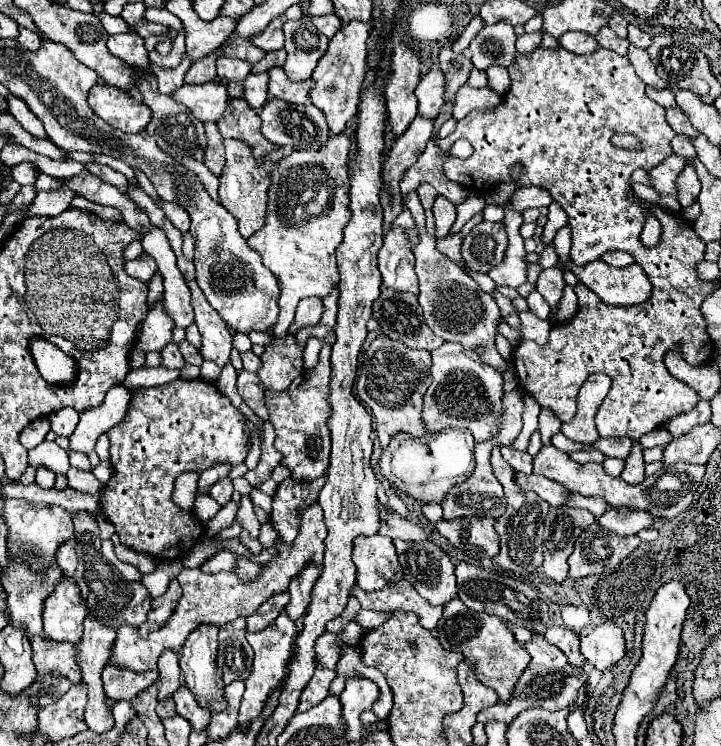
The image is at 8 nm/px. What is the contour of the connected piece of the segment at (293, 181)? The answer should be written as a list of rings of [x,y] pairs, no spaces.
[[[349,121],[343,133],[329,137],[329,143],[319,151],[293,151],[271,173],[269,207],[265,227],[253,233],[247,243],[255,249],[263,265],[275,275],[281,289],[279,319],[273,333],[285,339],[295,317],[295,307],[303,297],[325,297],[339,281],[335,249],[343,239],[343,227],[349,221],[347,195],[347,161],[351,153],[351,133],[355,121]]]

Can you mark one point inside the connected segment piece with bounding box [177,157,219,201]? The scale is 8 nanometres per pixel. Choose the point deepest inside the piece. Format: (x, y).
(210, 182)

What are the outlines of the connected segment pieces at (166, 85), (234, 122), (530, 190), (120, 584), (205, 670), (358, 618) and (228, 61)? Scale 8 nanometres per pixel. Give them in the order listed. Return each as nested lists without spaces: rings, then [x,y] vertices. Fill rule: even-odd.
[[[187,55],[181,57],[181,63],[175,67],[175,69],[167,69],[167,67],[159,67],[159,65],[153,65],[153,73],[157,77],[157,83],[159,83],[159,91],[165,93],[165,95],[171,95],[175,89],[179,89],[185,81],[185,73],[189,71],[191,67],[191,59]]]
[[[229,99],[229,111],[225,111],[223,119],[217,121],[217,127],[223,137],[247,141],[257,159],[277,149],[277,145],[269,143],[261,135],[261,119],[255,109],[245,103],[245,99]]]
[[[523,187],[517,189],[515,195],[511,199],[511,208],[519,213],[523,213],[523,209],[527,207],[547,207],[547,203],[551,203],[551,195],[547,189],[541,187]]]
[[[79,511],[73,515],[75,533],[73,537],[63,543],[63,547],[57,551],[57,563],[61,567],[63,577],[73,579],[81,589],[81,599],[85,607],[89,609],[89,615],[93,619],[101,619],[107,627],[121,627],[121,625],[141,625],[147,619],[151,597],[141,583],[129,583],[121,577],[121,573],[111,565],[103,553],[101,553],[101,539],[99,539],[99,525],[95,519],[91,519],[85,511]]]
[[[201,625],[197,627],[189,639],[183,645],[181,651],[181,659],[179,659],[179,667],[181,667],[181,679],[187,685],[187,689],[193,693],[193,697],[197,699],[197,703],[201,707],[205,707],[211,713],[219,713],[227,707],[225,701],[225,693],[223,693],[223,679],[221,679],[221,669],[217,667],[217,627],[213,625]]]
[[[361,609],[361,611],[355,615],[353,621],[355,621],[363,631],[369,631],[369,629],[373,629],[373,627],[379,627],[387,617],[389,617],[387,613],[373,613],[373,611]]]
[[[219,57],[217,59],[217,75],[229,81],[241,81],[251,73],[251,63],[233,57]]]

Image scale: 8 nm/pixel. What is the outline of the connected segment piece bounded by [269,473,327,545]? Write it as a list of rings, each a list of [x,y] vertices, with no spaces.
[[[327,473],[321,479],[309,481],[309,483],[299,483],[293,479],[285,479],[275,497],[273,497],[273,509],[271,509],[271,519],[269,523],[273,529],[279,533],[279,539],[287,545],[293,545],[297,533],[299,533],[299,511],[303,507],[309,507],[317,503],[317,495],[321,487],[325,485]]]

